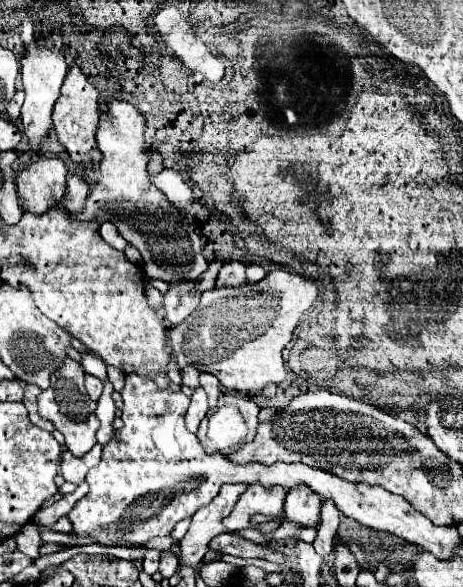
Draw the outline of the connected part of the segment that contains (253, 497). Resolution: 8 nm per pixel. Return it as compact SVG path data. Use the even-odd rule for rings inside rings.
M251 484L247 488L247 492L243 492L243 496L239 498L231 516L223 518L223 526L229 532L235 532L239 528L257 528L261 534L275 532L281 524L281 508L283 508L283 502L285 502L285 494L287 494L287 490L283 486L265 488L261 484ZM257 512L273 516L275 520L261 524L261 526L255 526L255 524L251 524L249 518Z

